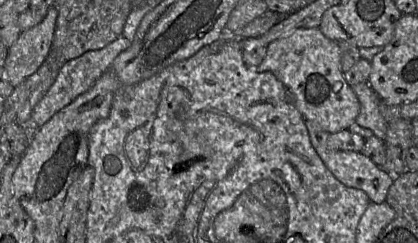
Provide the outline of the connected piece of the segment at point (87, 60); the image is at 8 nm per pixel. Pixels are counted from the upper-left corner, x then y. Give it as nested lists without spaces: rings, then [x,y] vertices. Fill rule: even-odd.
[[[123,35],[99,50],[87,51],[81,56],[66,62],[60,69],[54,83],[33,108],[30,124],[40,127],[56,112],[73,102],[79,95],[89,90],[100,76],[112,65],[114,59],[131,45],[131,40]]]

